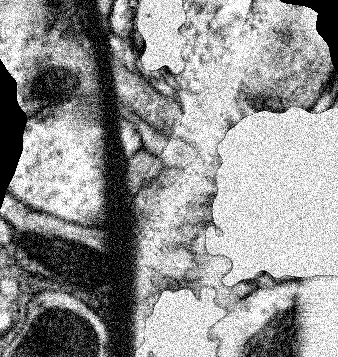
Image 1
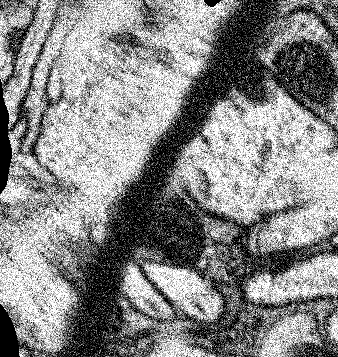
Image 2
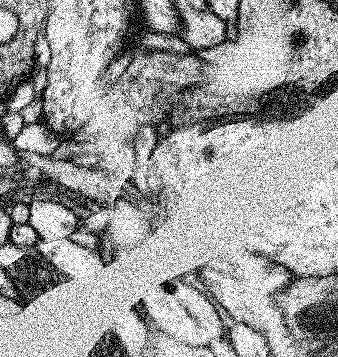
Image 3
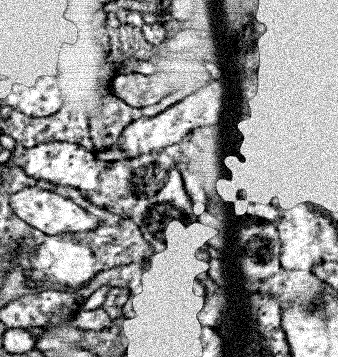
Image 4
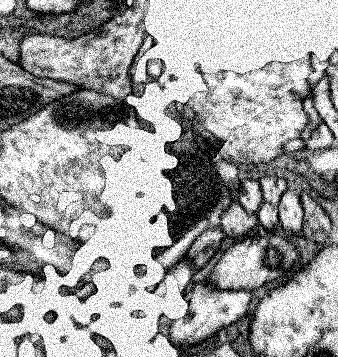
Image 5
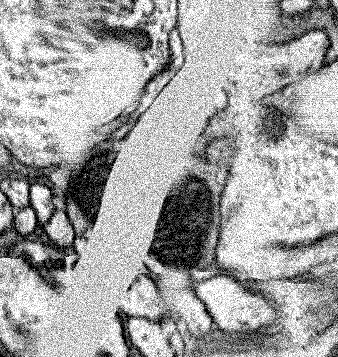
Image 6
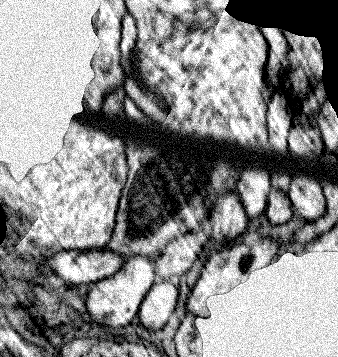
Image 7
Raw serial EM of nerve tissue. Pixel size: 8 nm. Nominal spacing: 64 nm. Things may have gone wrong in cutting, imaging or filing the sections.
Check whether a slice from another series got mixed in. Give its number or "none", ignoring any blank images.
4

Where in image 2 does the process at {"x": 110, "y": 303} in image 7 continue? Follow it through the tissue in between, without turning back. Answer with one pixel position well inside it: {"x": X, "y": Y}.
{"x": 195, "y": 297}

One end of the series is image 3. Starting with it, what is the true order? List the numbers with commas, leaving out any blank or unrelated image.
3, 1, 7, 6, 5, 2

